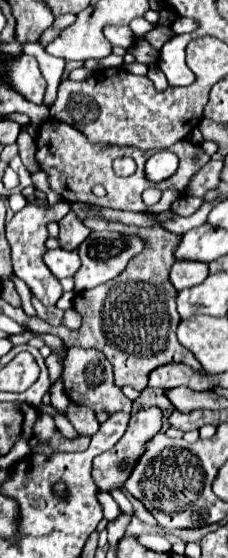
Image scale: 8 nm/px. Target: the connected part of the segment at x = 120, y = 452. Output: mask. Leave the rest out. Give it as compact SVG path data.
M150 407L150 409L140 409L138 413L132 413L130 417L130 423L128 423L128 429L126 433L122 435L122 439L112 447L108 449L106 453L98 455L94 459L94 467L92 467L92 479L96 483L96 487L100 491L110 491L114 487L122 487L124 481L128 479L132 467L136 465L136 459L140 457L140 451L144 451L144 443L148 439L152 439L162 427L162 413L158 407Z

